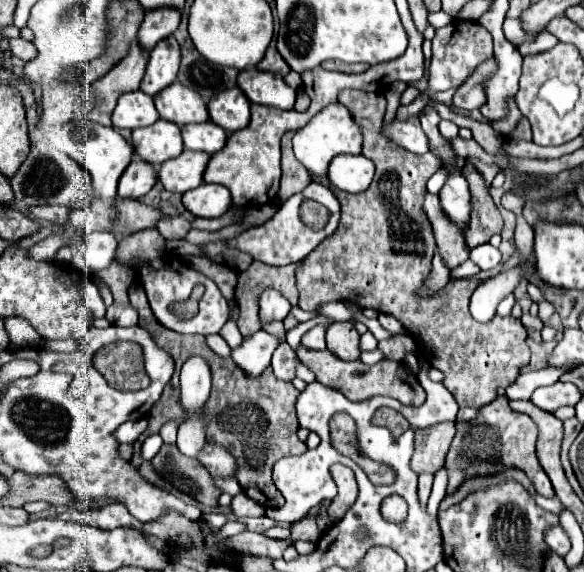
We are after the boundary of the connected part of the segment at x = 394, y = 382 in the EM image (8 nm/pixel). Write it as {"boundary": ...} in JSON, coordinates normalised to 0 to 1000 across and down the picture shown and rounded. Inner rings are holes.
{"boundary":[[[517,603],[510,610],[510,624],[527,645],[538,649],[541,666],[548,666],[551,673],[562,673],[562,677],[589,687],[599,701],[616,705],[616,701],[627,701],[627,698],[644,694],[644,691],[661,691],[661,694],[682,698],[692,708],[719,708],[719,705],[726,705],[726,694],[729,694],[726,680],[719,677],[712,656],[705,656],[699,649],[699,642],[692,635],[685,635],[685,631],[654,628],[654,631],[647,631],[640,638],[627,638],[616,628],[610,628],[610,631],[592,635],[592,631],[579,631],[568,617],[562,617],[562,610],[545,617],[545,614],[524,614],[524,610],[517,610]]]}

